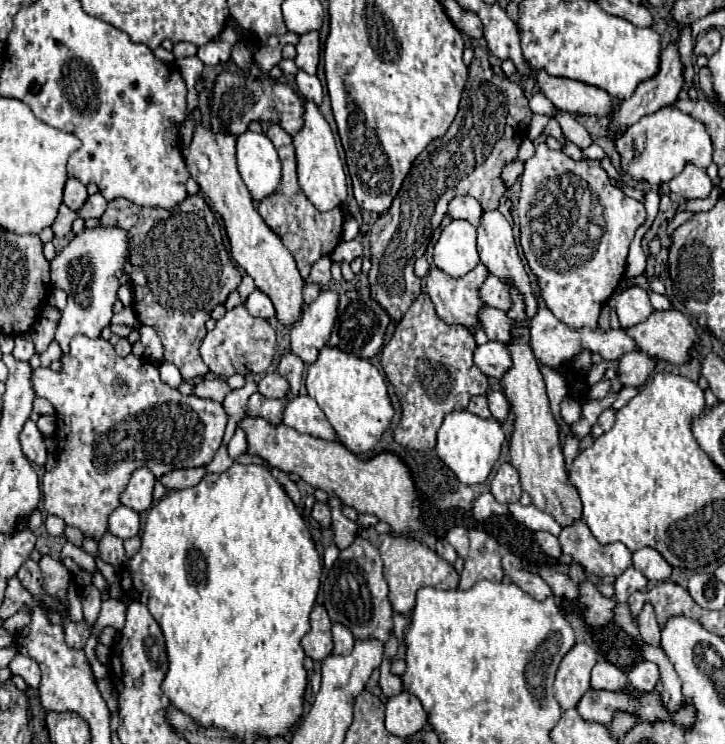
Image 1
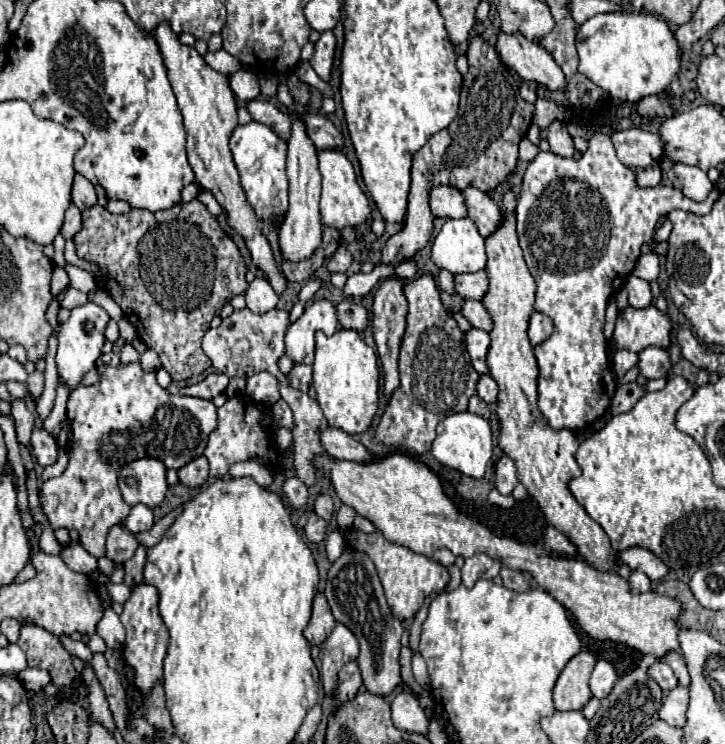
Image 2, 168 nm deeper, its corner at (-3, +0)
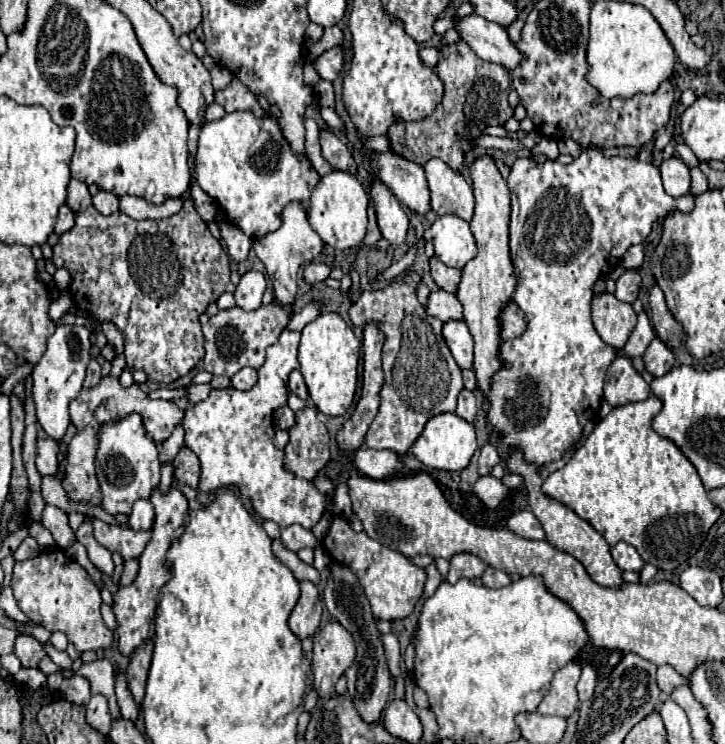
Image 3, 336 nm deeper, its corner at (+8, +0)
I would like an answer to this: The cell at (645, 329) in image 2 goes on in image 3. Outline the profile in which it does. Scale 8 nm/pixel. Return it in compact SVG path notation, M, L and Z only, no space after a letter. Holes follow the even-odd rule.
M609 292L593 296L591 318L601 340L615 350L621 350L625 346L629 334L637 324L637 314L633 312L633 308L627 302L617 300Z

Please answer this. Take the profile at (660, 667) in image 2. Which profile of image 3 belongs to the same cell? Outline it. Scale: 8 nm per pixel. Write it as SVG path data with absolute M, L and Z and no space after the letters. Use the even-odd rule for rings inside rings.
M659 666L659 670L657 670L657 684L659 684L661 692L671 694L677 686L689 684L689 678L681 676L673 666Z

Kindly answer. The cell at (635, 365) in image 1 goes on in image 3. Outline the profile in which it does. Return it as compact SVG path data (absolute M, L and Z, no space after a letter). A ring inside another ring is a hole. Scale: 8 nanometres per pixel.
M655 338L649 344L649 348L645 350L643 360L645 360L645 368L647 368L649 374L663 376L663 374L667 374L673 368L675 356L673 356L673 352L671 352L669 346L665 346L659 338Z

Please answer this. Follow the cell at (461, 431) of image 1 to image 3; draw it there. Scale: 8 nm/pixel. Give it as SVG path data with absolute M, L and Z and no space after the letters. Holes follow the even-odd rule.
M437 414L429 418L425 424L425 430L419 434L415 444L411 446L411 452L417 456L419 462L437 470L463 470L469 464L475 450L477 450L475 428L473 424L465 422L457 414Z

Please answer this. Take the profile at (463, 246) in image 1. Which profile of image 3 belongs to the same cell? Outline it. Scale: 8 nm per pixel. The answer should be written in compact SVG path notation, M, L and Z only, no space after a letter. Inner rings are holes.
M459 216L437 218L435 224L427 230L427 238L433 238L439 260L459 270L477 254L469 222L461 220Z

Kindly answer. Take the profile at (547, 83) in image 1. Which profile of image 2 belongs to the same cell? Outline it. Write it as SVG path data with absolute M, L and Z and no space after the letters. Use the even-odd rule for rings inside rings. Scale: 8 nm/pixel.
M502 32L496 42L496 52L500 54L502 62L514 68L524 80L552 92L564 92L564 88L568 88L562 68L556 64L556 60L552 60L552 54L546 48L540 48L536 42L530 42L520 34L506 36Z

